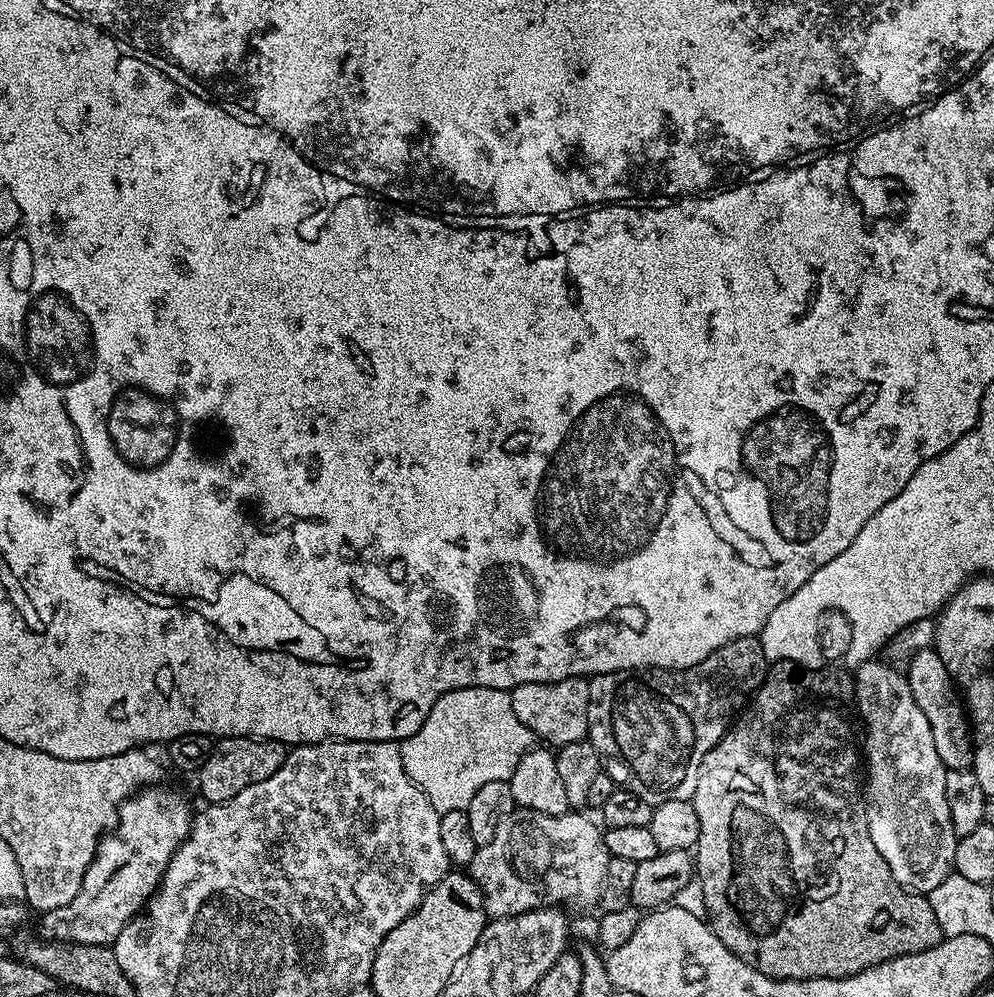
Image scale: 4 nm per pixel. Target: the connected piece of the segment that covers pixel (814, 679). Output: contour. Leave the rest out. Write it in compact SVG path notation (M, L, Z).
M789 660L775 661L769 667L767 677L763 684L756 689L751 697L750 703L740 712L738 719L724 733L724 737L714 746L705 758L702 759L702 766L698 770L698 786L694 790L691 798L694 810L698 810L698 842L694 849L694 876L702 882L702 898L706 898L706 910L708 911L706 920L710 925L712 932L722 942L722 946L726 946L738 958L742 958L742 962L746 962L752 968L756 968L762 974L773 976L775 980L843 980L845 976L853 976L859 972L865 972L868 968L877 968L882 962L893 960L899 956L909 956L911 952L925 952L931 948L935 948L942 939L942 926L936 917L936 909L930 906L927 895L911 891L903 888L894 878L894 874L890 874L890 866L886 866L886 858L882 858L882 854L878 854L878 846L874 846L874 838L870 838L870 826L866 822L866 810L864 809L864 801L862 799L862 788L852 777L852 771L856 767L861 767L862 756L858 751L858 744L852 741L852 724L848 721L848 712L844 709L843 700L848 702L855 701L856 698L856 682L853 673L847 667L831 668L825 666L823 668L804 668L800 664L795 664Z

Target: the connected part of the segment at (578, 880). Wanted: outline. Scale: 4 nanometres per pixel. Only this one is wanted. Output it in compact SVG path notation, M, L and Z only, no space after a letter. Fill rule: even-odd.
M515 807L510 814L506 814L506 818L502 818L502 822L498 822L494 838L477 847L474 858L466 865L466 872L484 896L485 913L497 920L507 920L509 916L532 912L536 908L564 904L572 908L588 908L591 904L595 905L608 879L609 859L604 832L596 829L595 822L587 820L579 811L569 810L566 814L551 816L538 814L538 810Z

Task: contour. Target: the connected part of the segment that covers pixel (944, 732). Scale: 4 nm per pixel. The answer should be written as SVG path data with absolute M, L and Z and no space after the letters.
M935 647L914 654L906 675L910 694L914 694L914 702L918 702L922 714L926 714L926 722L930 722L930 734L934 734L934 746L938 750L938 758L942 758L944 767L954 770L971 768L974 741L966 705L946 666L942 666L942 658L938 658Z

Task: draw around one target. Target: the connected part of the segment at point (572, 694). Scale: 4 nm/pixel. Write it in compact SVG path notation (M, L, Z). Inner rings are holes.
M571 676L553 684L523 684L511 689L514 714L545 745L559 746L578 742L588 735L588 703L590 690L588 680L583 676Z

